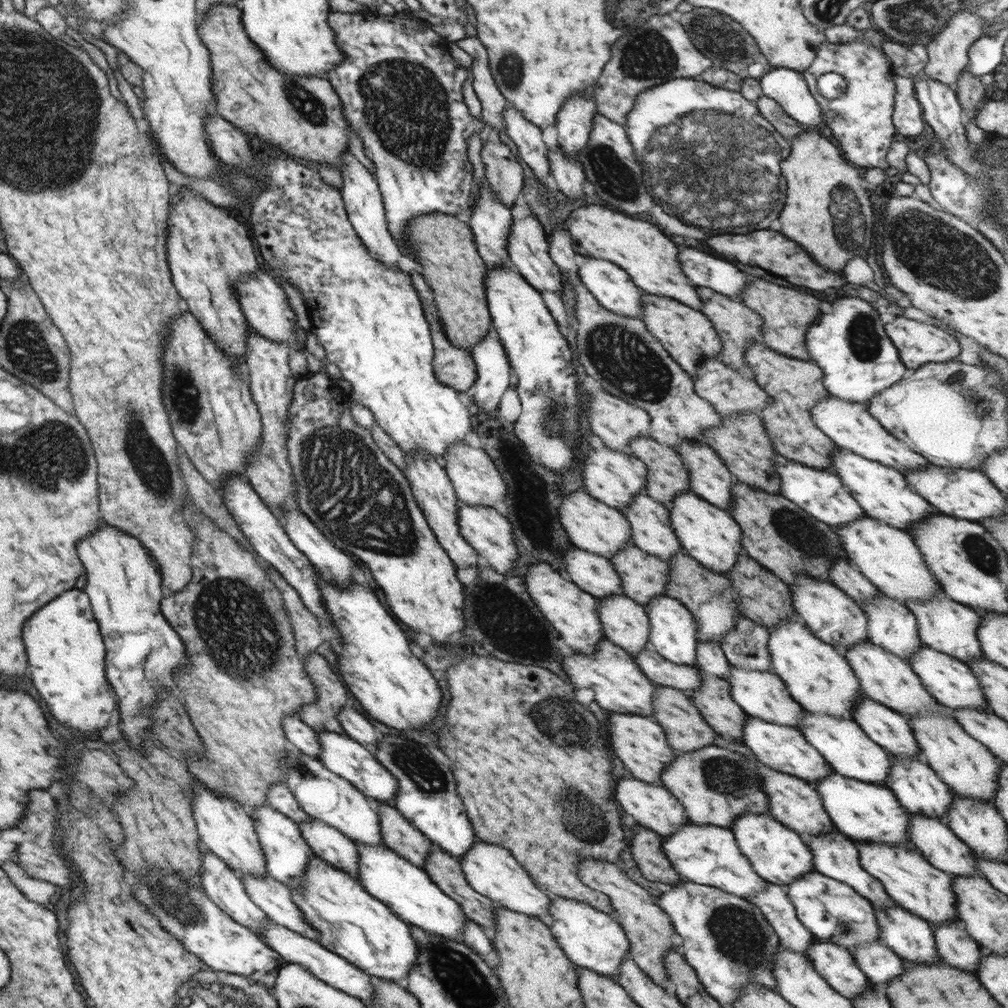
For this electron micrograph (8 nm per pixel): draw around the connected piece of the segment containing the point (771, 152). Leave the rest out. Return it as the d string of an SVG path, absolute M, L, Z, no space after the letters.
M673 78L637 94L633 107L626 115L626 120L627 137L632 145L633 153L636 155L636 161L638 161L640 166L642 166L642 170L644 170L648 193L653 196L653 201L666 214L675 216L684 224L700 228L705 236L712 236L713 234L746 234L755 230L768 228L774 231L780 230L780 222L776 218L779 218L778 214L782 212L781 208L784 206L784 201L786 200L787 189L786 179L781 173L781 163L782 160L786 160L790 156L791 143L787 143L778 130L765 118L761 117L754 102L748 101L739 92L716 87L699 78Z

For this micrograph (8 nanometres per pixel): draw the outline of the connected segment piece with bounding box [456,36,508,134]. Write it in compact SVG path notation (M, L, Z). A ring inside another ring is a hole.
M464 37L456 44L472 56L472 86L482 105L481 115L486 123L496 132L505 130L503 110L508 106L507 100L500 90L489 69L487 50L478 37Z

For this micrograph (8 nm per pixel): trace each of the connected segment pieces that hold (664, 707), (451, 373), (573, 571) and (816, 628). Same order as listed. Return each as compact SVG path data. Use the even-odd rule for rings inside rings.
M654 685L655 693L651 702L652 718L662 725L668 744L676 752L690 752L712 745L716 732L699 714L698 709L689 700L687 693L674 687Z
M415 269L410 272L410 275L411 283L414 285L414 288L420 297L424 316L430 325L430 332L434 345L433 368L436 379L441 384L450 386L450 388L456 390L457 393L466 392L472 385L475 384L477 378L476 364L473 362L471 352L463 348L458 348L453 345L453 342L450 342L450 339L447 337L447 334L443 329L443 322L439 317L437 306L434 302L433 290L426 284L423 276Z
M574 546L563 552L564 568L578 588L598 598L623 594L621 578L609 559Z
M800 573L790 587L795 612L814 633L814 636L817 636L816 638L839 651L870 642L867 629L868 619L865 612L861 609L861 605L850 598L841 588L804 573Z

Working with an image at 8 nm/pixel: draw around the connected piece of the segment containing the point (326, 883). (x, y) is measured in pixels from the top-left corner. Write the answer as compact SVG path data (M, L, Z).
M314 855L306 866L302 884L290 890L290 894L304 921L319 932L319 943L324 948L361 968L371 978L384 978L408 988L407 974L418 956L410 926L366 892L357 880Z

